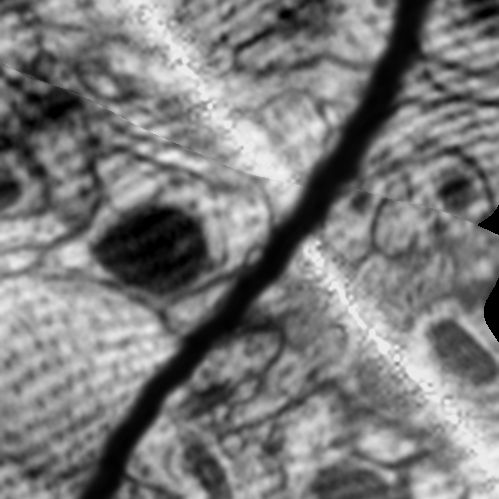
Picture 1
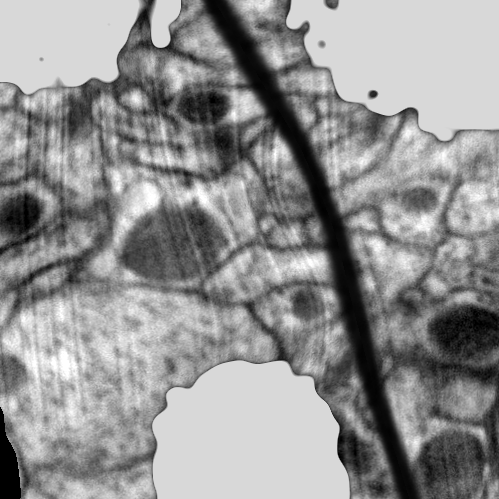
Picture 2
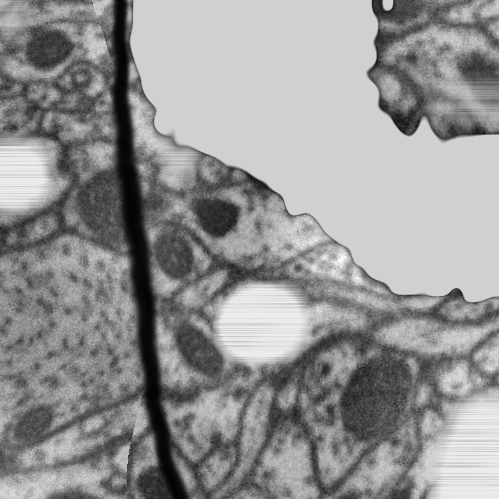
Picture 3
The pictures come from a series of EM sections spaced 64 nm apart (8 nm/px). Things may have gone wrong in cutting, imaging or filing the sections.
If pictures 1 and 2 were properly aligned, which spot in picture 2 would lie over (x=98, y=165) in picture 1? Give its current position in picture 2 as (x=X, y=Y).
(x=109, y=175)

